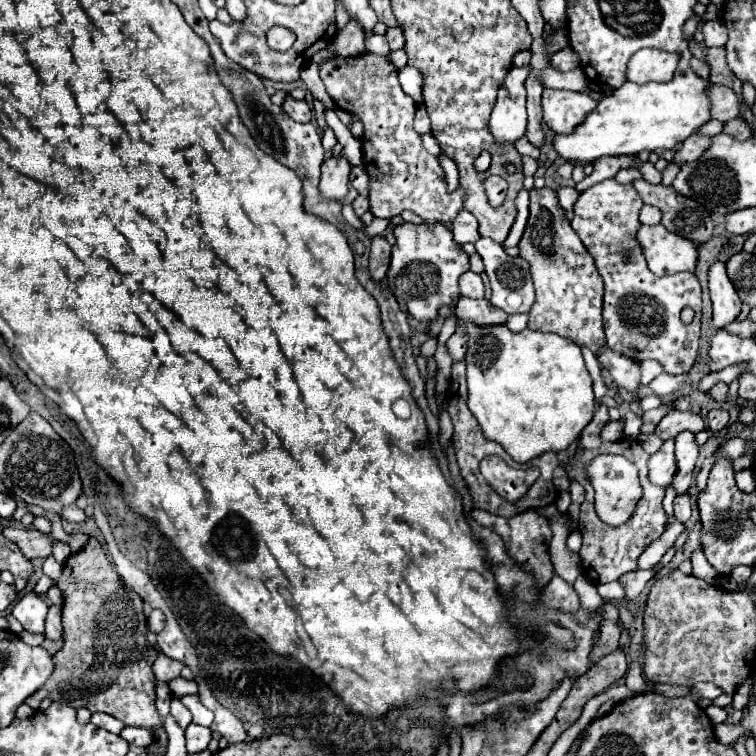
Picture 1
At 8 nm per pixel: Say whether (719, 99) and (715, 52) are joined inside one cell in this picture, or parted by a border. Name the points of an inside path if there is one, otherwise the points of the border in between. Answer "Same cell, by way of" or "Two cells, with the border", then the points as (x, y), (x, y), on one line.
Two cells, with the border (709, 82), (712, 82), (713, 84), (720, 84), (729, 87), (730, 89), (733, 89), (735, 91), (735, 94), (737, 95), (737, 98), (741, 99)

